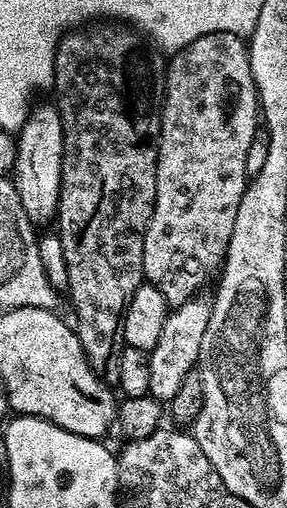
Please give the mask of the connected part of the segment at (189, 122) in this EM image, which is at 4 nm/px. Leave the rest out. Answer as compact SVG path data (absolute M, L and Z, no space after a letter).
M216 32L215 34L203 34L195 38L186 48L180 52L172 53L165 70L165 105L161 107L161 139L157 141L157 196L153 199L153 213L149 219L149 225L145 231L143 242L143 270L145 280L163 294L165 301L170 306L182 304L184 300L196 295L201 283L209 275L216 273L222 265L225 251L229 248L229 239L235 230L235 218L239 214L239 202L243 198L247 187L245 167L247 166L247 150L251 150L251 142L259 134L259 101L255 78L251 74L251 62L249 61L249 49L242 37L230 32Z

